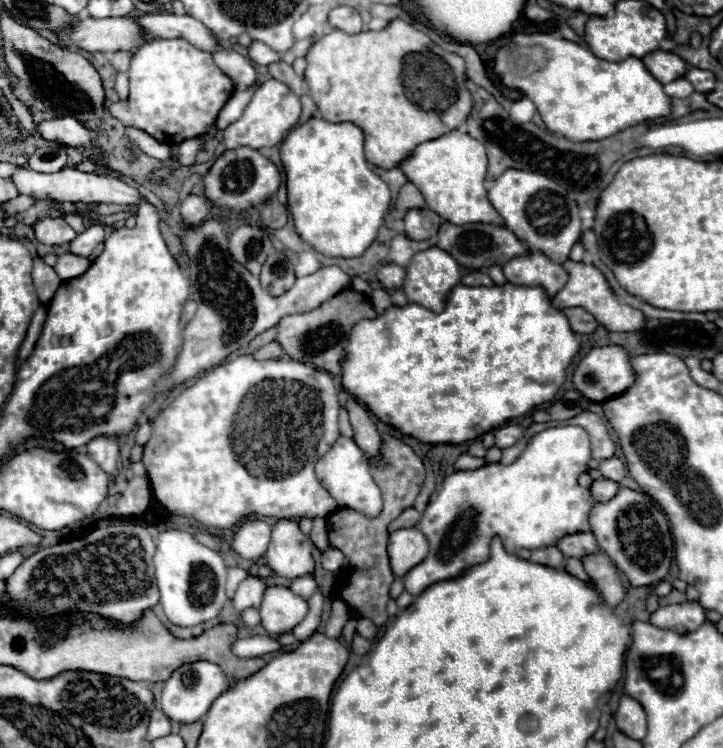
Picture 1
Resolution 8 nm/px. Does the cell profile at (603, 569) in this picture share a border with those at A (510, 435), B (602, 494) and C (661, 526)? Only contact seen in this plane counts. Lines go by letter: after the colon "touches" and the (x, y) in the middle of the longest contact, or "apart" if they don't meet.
A: apart
B: apart
C: touches (611, 560)

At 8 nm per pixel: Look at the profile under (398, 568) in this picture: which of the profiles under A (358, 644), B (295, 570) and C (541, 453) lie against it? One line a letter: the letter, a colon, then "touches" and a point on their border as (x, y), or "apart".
A: apart
B: apart
C: touches (426, 554)

